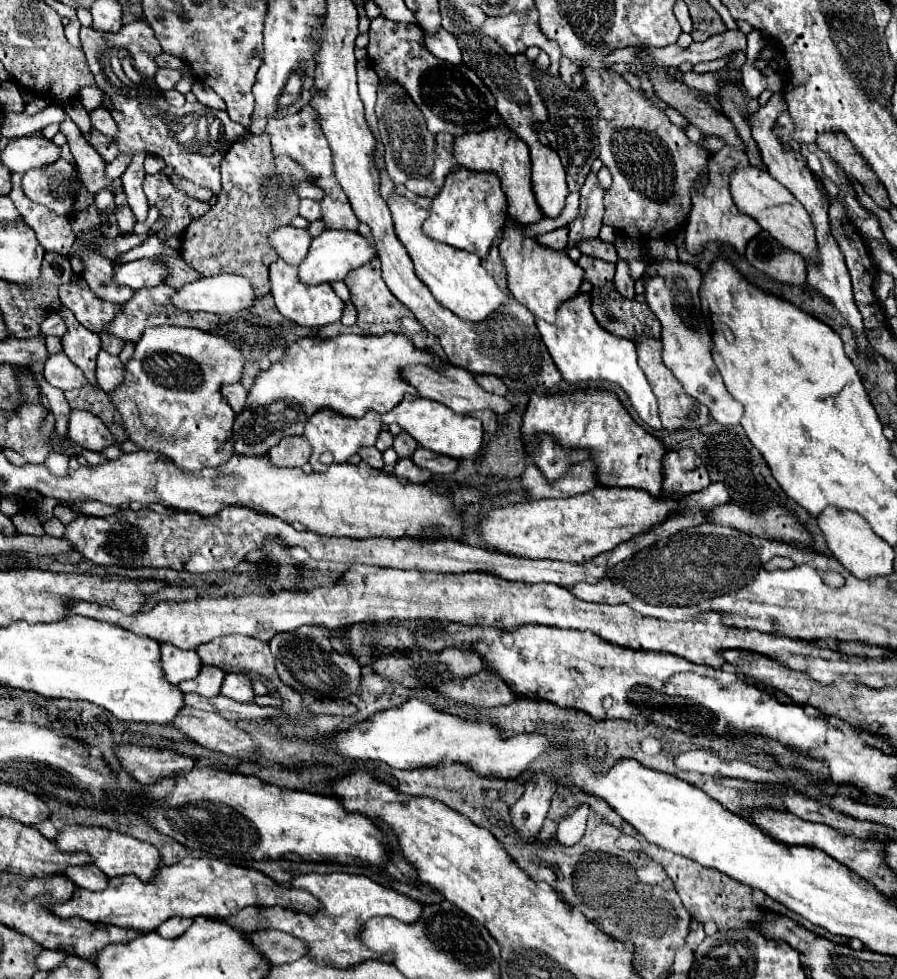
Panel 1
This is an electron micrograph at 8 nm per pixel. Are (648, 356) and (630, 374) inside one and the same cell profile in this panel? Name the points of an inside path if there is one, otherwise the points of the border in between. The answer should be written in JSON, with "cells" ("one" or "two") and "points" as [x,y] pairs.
{"cells":"two","points":[[635,341],[640,369],[645,373],[651,385],[651,390],[657,397],[659,418],[664,427]]}

